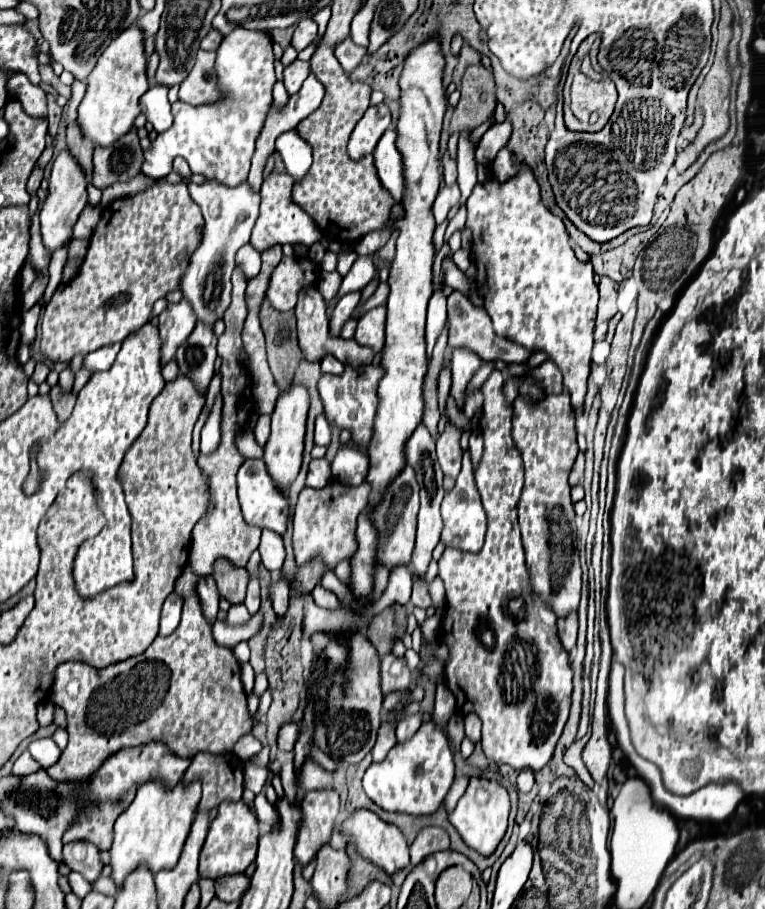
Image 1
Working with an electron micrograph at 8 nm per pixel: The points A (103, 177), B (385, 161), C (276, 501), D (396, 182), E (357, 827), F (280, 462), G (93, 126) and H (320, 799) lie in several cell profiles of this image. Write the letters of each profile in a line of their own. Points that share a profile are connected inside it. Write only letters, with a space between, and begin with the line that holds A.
A
B D
C
E
F
G
H

